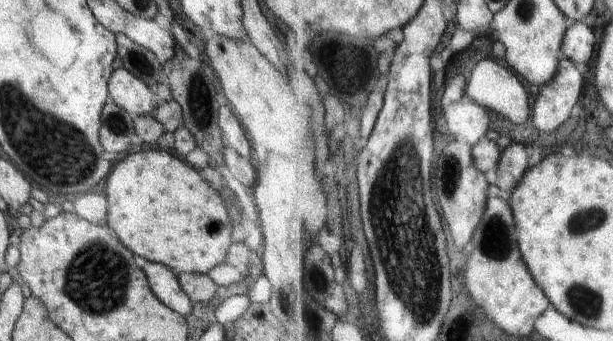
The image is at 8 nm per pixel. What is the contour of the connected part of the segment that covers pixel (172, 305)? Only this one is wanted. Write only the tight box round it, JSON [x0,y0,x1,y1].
[134,256,193,318]

